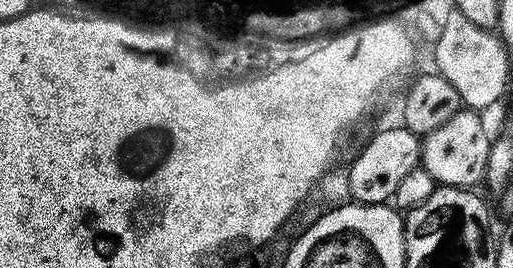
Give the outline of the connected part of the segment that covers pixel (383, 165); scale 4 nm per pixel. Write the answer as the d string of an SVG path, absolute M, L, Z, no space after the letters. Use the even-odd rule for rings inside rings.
M404 126L381 128L361 148L361 153L349 164L349 192L359 204L386 204L394 199L399 182L421 162L422 137Z

